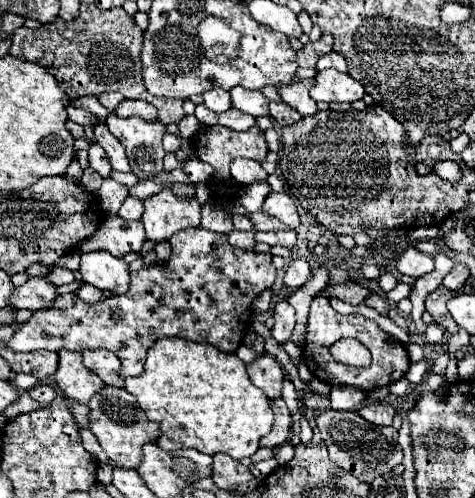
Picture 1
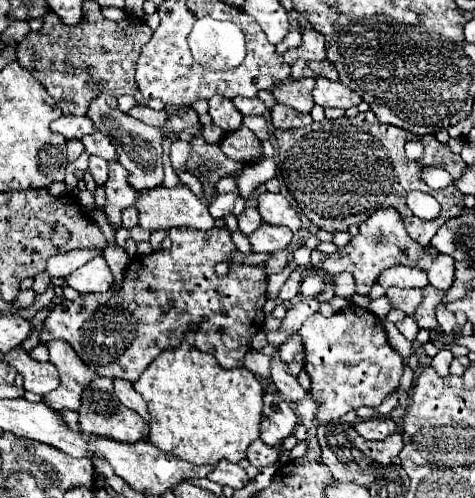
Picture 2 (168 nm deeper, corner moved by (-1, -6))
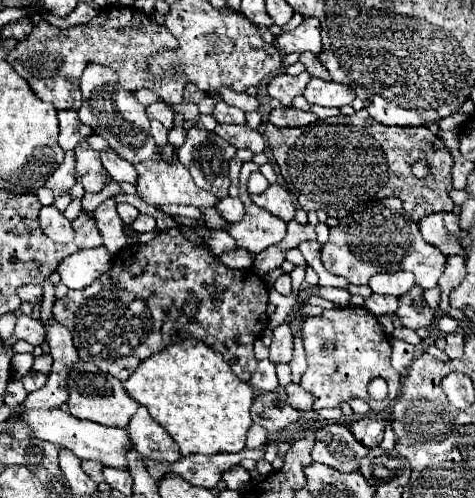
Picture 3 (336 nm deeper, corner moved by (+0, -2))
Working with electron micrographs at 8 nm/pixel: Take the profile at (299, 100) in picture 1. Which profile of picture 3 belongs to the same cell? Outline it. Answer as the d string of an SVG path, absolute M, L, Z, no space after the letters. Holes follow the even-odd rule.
M303 71L301 75L295 75L295 77L281 73L271 79L271 83L267 85L267 93L269 93L269 97L277 99L283 107L289 107L293 97L303 95L309 79L311 79L311 75L307 71Z

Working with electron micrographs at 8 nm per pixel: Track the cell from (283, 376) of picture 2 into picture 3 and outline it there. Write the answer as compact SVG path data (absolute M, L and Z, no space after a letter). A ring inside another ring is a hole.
M287 385L287 401L291 407L299 411L311 411L313 409L313 395L309 395L301 385Z

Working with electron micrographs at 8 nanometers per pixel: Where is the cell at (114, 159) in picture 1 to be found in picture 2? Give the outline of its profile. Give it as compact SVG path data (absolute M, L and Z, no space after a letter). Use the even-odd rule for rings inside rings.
M116 159L108 163L108 169L110 169L110 175L104 185L106 187L106 205L102 211L108 215L108 221L112 223L112 227L118 229L122 209L132 207L138 201L140 191L130 187L128 171Z

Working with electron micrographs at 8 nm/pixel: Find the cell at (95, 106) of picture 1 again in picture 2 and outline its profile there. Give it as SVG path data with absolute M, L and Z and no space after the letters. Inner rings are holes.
M98 129L94 131L94 135L84 135L82 137L82 143L84 143L84 147L86 147L88 153L98 155L98 157L102 157L106 161L118 157L116 155L116 149L114 149L114 145L110 141L110 137L108 135L102 135Z

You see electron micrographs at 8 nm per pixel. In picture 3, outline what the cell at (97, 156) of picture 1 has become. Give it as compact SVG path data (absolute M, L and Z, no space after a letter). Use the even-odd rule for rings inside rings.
M81 139L81 143L73 149L75 151L75 177L83 183L85 191L99 193L109 181L109 173L101 165L99 151L93 151L87 143L87 139Z

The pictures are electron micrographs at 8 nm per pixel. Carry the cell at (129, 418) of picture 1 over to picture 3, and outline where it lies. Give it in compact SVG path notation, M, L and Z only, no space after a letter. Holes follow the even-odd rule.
M77 361L71 369L69 369L69 413L75 419L85 419L85 421L93 421L99 425L107 425L107 427L127 427L129 419L133 417L133 413L139 409L139 403L135 399L131 399L127 395L127 391L123 389L123 383L107 373L101 373L101 369L97 369L93 363L85 363L85 361Z

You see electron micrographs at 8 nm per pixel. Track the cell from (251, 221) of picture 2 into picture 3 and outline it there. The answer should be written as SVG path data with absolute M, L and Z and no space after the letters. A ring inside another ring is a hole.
M225 197L221 201L215 203L215 209L217 213L227 221L227 223L237 223L243 215L245 215L245 207L239 199L233 199L233 197Z

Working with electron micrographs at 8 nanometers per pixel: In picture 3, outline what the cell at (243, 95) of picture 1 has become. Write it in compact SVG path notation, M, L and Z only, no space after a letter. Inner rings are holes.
M221 87L221 91L209 91L209 95L219 95L225 103L233 105L233 107L239 107L241 111L255 111L259 107L257 99L247 95L247 93L237 93L233 89L227 89L227 87Z

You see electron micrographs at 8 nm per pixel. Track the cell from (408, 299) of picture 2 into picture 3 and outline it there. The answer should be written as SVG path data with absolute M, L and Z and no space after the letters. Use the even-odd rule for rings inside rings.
M369 295L365 297L365 303L363 307L367 311L371 311L371 315L379 317L379 315L385 315L385 313L393 313L399 305L399 299L397 297L389 297L389 295Z

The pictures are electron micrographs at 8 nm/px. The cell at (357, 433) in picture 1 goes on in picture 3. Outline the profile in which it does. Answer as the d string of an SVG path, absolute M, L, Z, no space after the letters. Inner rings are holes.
M331 423L315 433L315 445L311 451L313 461L325 463L337 471L351 473L359 469L359 461L369 453L369 449L351 435L349 427Z

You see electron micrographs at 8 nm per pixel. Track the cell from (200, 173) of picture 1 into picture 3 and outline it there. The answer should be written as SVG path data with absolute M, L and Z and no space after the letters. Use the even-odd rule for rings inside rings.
M251 161L243 163L241 179L239 179L239 199L245 205L245 217L237 223L229 223L223 227L223 231L227 231L237 241L239 249L247 249L253 255L257 255L259 251L263 251L271 245L277 245L279 241L283 241L285 231L287 231L285 221L281 221L275 215L271 215L269 211L257 207L249 199L247 181L249 181L249 175L257 169L259 167Z

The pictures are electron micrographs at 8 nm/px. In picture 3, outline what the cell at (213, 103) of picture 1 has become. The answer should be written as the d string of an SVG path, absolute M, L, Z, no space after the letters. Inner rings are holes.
M219 101L215 105L215 111L213 111L213 117L217 119L217 123L233 123L233 125L245 125L245 113L237 107L231 107L223 101Z

